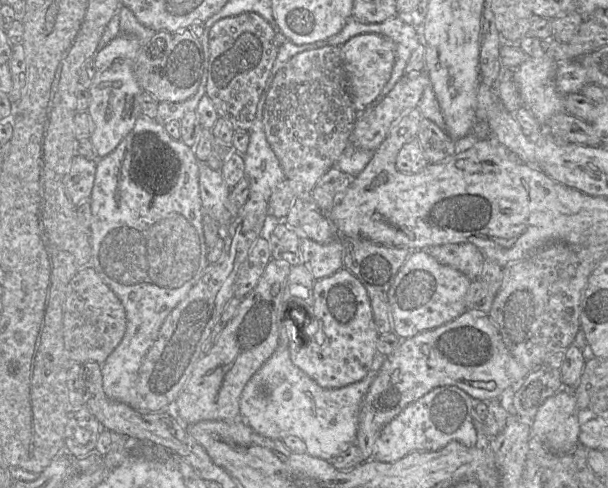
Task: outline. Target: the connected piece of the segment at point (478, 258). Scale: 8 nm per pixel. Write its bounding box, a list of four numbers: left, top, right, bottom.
[426,243,485,281]

